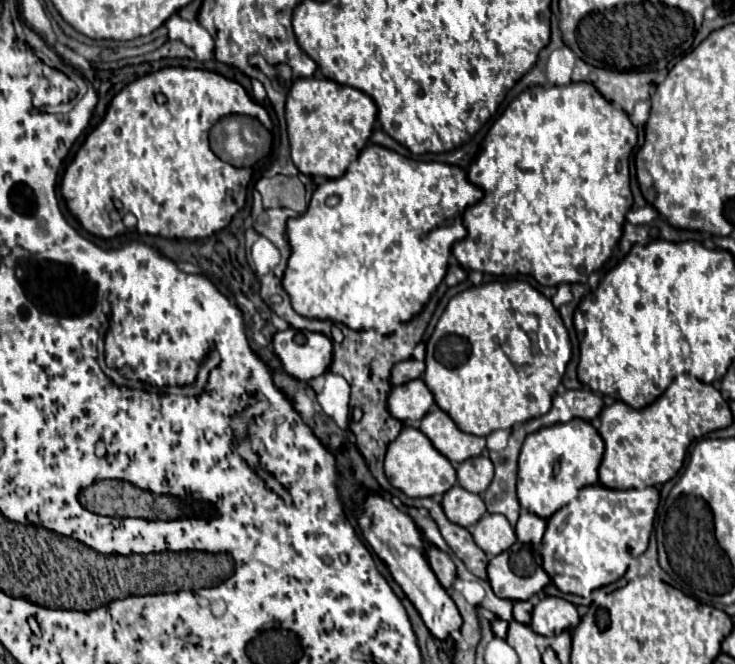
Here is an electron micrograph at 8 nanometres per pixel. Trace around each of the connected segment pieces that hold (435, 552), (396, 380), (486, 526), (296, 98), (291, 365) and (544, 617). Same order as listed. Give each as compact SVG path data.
M426 545L426 559L432 567L432 571L436 573L438 581L442 583L442 587L450 587L450 583L456 579L456 567L452 563L452 559L448 557L448 553L440 551L434 545Z
M406 359L406 361L400 361L392 367L392 373L390 373L390 383L392 385L402 385L402 383L408 383L410 379L418 379L422 377L424 373L424 363L422 361L416 361L416 359Z
M488 513L480 517L480 521L470 527L470 533L476 545L490 557L506 551L516 541L512 525L504 515L498 513Z
M296 79L286 99L290 157L298 171L308 177L342 177L368 143L374 121L376 107L366 93L330 79Z
M290 327L276 333L272 345L284 371L300 381L324 375L332 361L332 341L322 333Z
M544 597L532 611L532 621L530 627L538 635L558 635L564 629L576 627L580 623L580 615L576 607L560 597Z

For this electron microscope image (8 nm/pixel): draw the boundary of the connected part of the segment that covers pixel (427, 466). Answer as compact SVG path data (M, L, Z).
M404 427L400 435L388 445L384 459L384 473L392 487L400 489L408 497L434 497L446 493L456 485L456 469L452 463L434 449L430 439L414 427Z

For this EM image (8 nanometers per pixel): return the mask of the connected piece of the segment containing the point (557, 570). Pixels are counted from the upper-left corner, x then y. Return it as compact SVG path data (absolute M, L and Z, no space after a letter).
M588 485L570 497L546 523L542 539L542 567L562 593L588 597L590 591L618 581L630 561L648 547L652 523L658 507L656 487L646 489L608 489Z

